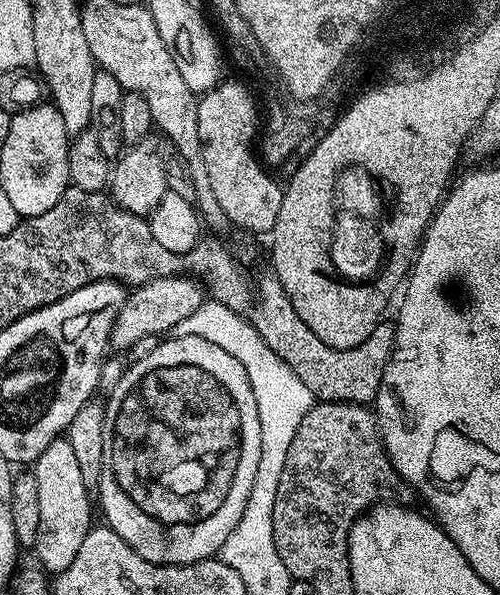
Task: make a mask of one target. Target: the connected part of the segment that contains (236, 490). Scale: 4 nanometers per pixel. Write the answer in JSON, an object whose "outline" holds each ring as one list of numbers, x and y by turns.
{"outline":[[171,336,165,337,158,344,158,348,151,352,150,356,143,357,137,362,129,365,128,371,122,376,122,380,118,380,118,384,107,395,106,405,104,407,104,431,102,432,102,480,98,491,98,506,104,509,103,521,114,532,118,532,118,536,122,536,122,540,126,540,126,544,130,544,130,548,134,548,134,552,138,552,138,556,142,556,142,560,150,560,159,566,185,566,186,564,194,564,201,562,207,558,219,555,222,544,226,544,226,536,230,536,230,532,234,532,234,524,238,524,238,520,242,520,242,512,246,508,246,500,250,500,250,488,254,488,254,475,258,473,258,455,262,452,262,428,258,424,258,404,254,400,254,392,250,388,250,380,246,376,246,368,242,368,242,364,238,364,238,360,234,360,234,356,230,356,230,352,226,352,226,348,222,348,218,344,210,344,210,340,206,340,202,336]]}

